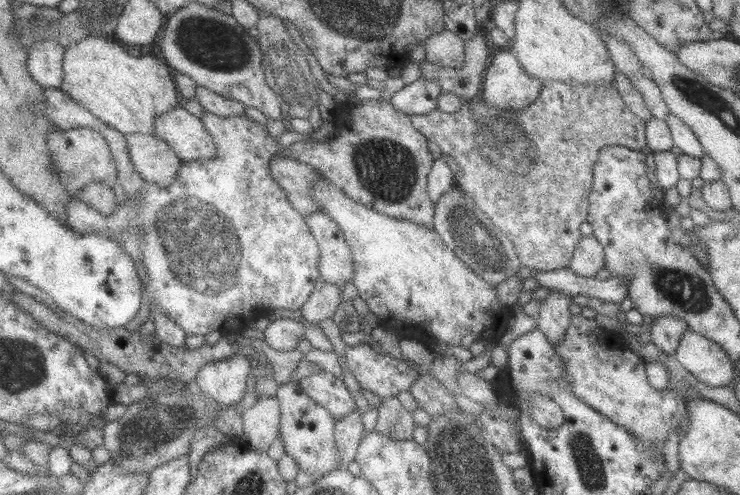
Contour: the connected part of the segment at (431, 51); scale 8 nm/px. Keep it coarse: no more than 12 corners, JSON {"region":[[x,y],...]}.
{"region":[[445,28],[423,40],[425,58],[464,65],[465,42]]}

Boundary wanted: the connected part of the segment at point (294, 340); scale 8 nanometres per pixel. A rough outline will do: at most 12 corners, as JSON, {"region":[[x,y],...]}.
{"region":[[280,318],[265,330],[280,351],[296,350],[307,338],[303,322]]}

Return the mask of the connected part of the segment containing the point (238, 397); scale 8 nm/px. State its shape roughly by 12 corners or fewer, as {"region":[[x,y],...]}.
{"region":[[242,355],[207,364],[197,388],[222,405],[248,394],[252,362]]}

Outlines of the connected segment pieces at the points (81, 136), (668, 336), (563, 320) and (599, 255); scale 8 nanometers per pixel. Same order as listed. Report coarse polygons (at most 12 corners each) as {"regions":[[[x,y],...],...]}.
{"regions":[[[90,128],[48,136],[56,173],[73,196],[118,164],[108,137]],[[675,316],[649,320],[652,344],[668,355],[688,324]],[[571,295],[542,299],[537,329],[552,346],[563,340],[572,316]],[[593,235],[580,239],[569,269],[595,277],[606,267]]]}

